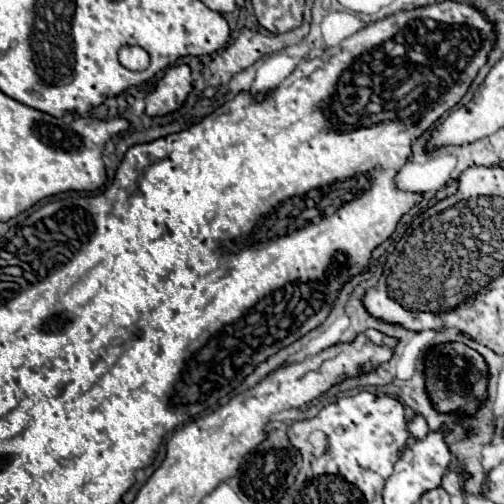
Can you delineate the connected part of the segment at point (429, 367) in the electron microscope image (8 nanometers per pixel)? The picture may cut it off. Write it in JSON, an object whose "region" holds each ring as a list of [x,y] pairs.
{"region":[[[444,342],[432,346],[424,356],[424,376],[430,404],[440,414],[456,414],[460,418],[474,416],[488,398],[488,364],[476,350],[462,342]]]}

